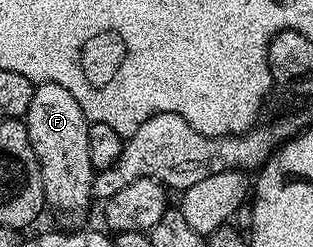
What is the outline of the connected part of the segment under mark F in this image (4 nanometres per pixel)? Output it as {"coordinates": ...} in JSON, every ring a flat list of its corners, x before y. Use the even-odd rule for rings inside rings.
{"coordinates":[[44,81,34,86,32,103,28,103,25,118,28,139,38,156,38,166,42,176,42,186,46,196,46,205,49,208,59,209,62,213,78,213,86,209,94,197,94,175,96,170,92,167,92,159,88,159,88,131,91,122,86,120,84,111,71,93,60,83]]}

